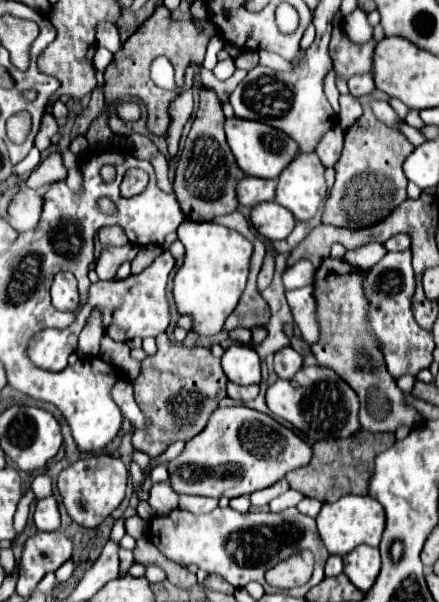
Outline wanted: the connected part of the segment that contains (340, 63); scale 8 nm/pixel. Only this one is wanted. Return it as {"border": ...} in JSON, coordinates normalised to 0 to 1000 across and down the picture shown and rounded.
{"border":[[[761,45],[749,71],[749,90],[759,101],[759,115],[772,121],[777,131],[795,131],[804,125],[845,121],[850,111],[850,85],[854,68],[831,75],[800,71],[777,45]]]}

